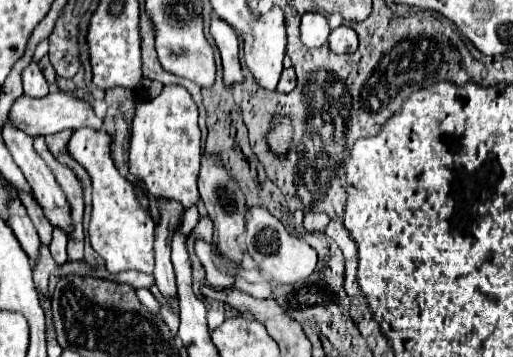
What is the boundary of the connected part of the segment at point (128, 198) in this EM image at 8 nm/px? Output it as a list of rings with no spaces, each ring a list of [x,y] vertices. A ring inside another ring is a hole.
[[[78,129],[74,131],[68,151],[70,155],[82,163],[92,177],[92,221],[90,221],[90,241],[94,251],[106,261],[106,269],[116,275],[122,271],[154,271],[154,221],[152,217],[138,205],[136,193],[132,185],[116,171],[114,161],[110,157],[110,135],[106,131],[94,129]]]

